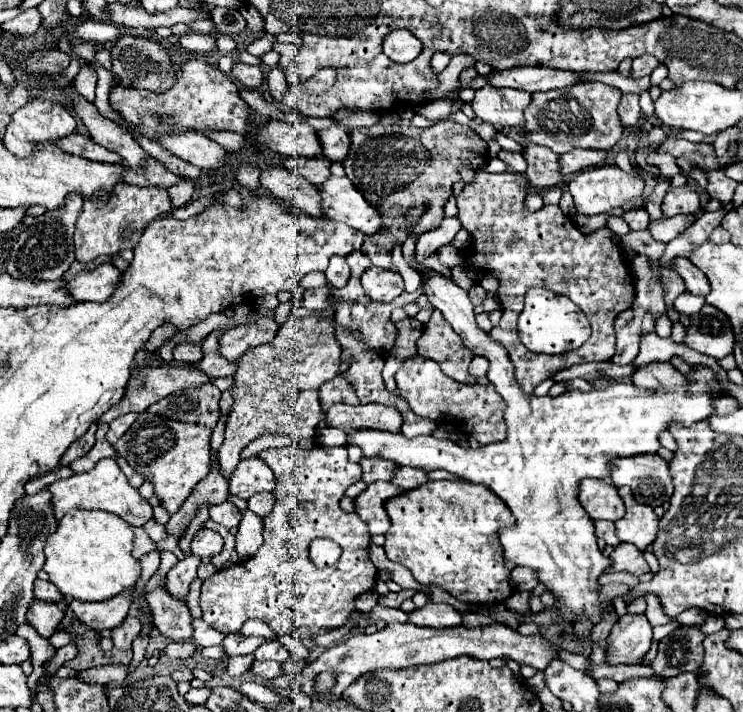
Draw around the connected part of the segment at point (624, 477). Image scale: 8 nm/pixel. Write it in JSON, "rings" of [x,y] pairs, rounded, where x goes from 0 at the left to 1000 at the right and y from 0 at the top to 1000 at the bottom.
{"rings":[[[859,639],[859,642],[843,642],[843,645],[829,645],[824,647],[829,650],[829,659],[824,659],[824,678],[829,684],[845,681],[853,692],[853,698],[875,712],[891,709],[894,704],[899,704],[899,698],[904,695],[904,667],[899,659],[899,650],[888,642],[888,639]]]}

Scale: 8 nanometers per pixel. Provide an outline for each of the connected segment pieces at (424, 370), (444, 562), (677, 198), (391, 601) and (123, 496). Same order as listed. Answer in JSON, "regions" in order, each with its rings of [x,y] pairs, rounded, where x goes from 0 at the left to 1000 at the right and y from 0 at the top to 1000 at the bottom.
{"regions":[[[[557,499],[549,501],[541,518],[533,524],[533,541],[538,555],[552,566],[552,574],[565,586],[606,594],[611,603],[638,614],[646,625],[676,619],[681,614],[678,560],[673,560],[673,552],[668,544],[662,544],[662,538],[616,538],[600,529],[581,504]]],[[[627,673],[616,676],[576,676],[560,687],[544,690],[520,704],[520,721],[528,732],[528,740],[520,749],[517,774],[525,788],[544,794],[555,802],[557,813],[568,822],[587,819],[598,824],[606,836],[635,850],[668,850],[681,844],[689,836],[684,816],[684,799],[678,796],[676,768],[670,760],[670,743],[692,737],[689,721],[657,684],[646,678],[630,678]]],[[[929,260],[902,263],[891,282],[894,305],[907,305],[913,299],[939,299],[939,296],[942,296],[942,277]]],[[[536,830],[536,833],[520,833],[520,836],[514,836],[514,838],[509,841],[509,847],[511,847],[511,850],[517,850],[517,853],[538,853],[538,847],[541,847],[544,841],[555,838],[555,836],[557,836],[557,830]]],[[[137,645],[118,664],[108,664],[108,667],[97,667],[92,673],[75,676],[75,678],[65,681],[65,690],[70,692],[67,709],[70,709],[75,732],[81,732],[94,715],[135,715],[135,718],[145,718],[145,721],[153,721],[153,723],[164,726],[178,740],[191,740],[197,732],[205,729],[202,706],[188,698],[186,687],[175,684],[170,667],[162,662],[162,656],[159,656],[159,650],[153,645]]]]}

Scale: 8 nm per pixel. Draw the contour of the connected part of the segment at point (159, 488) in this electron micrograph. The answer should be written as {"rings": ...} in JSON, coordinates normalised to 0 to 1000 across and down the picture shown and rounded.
{"rings":[[[191,580],[178,603],[162,614],[153,631],[183,664],[207,681],[215,709],[226,718],[226,723],[234,723],[253,695],[258,695],[264,678],[269,678],[269,673],[275,673],[283,662],[283,608],[283,603],[264,594],[240,594]]]}

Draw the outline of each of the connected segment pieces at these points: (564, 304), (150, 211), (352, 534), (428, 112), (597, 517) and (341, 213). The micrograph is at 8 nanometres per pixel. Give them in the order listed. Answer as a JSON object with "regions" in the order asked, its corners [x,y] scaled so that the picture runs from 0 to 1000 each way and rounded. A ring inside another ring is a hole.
{"regions":[[[[721,403],[708,412],[705,437],[697,445],[697,468],[713,493],[751,499],[778,490],[794,473],[795,459],[786,440],[764,417]]],[[[159,257],[151,268],[151,277],[143,288],[113,282],[113,291],[102,310],[100,341],[102,341],[102,367],[121,369],[135,358],[156,358],[170,347],[183,347],[194,319],[210,305],[226,299],[231,285],[226,268],[213,263],[186,263],[175,257]]],[[[431,625],[420,631],[398,631],[398,628],[358,631],[350,636],[350,645],[355,645],[371,667],[371,687],[369,687],[371,712],[366,715],[363,723],[355,726],[355,763],[345,774],[345,779],[334,785],[334,791],[323,788],[275,813],[269,836],[272,869],[301,892],[323,889],[326,878],[334,869],[355,872],[371,892],[393,892],[396,886],[401,886],[404,895],[436,892],[463,878],[466,867],[476,858],[479,838],[498,830],[506,819],[509,799],[495,782],[495,760],[498,760],[495,740],[490,737],[487,729],[482,729],[479,721],[466,721],[455,709],[463,690],[487,670],[485,653],[468,647],[466,628],[431,628]],[[393,726],[398,726],[398,737],[390,735]],[[425,754],[447,757],[460,768],[460,782],[452,794],[431,799],[420,791],[415,768],[417,760]]],[[[584,142],[584,145],[576,145],[576,147],[568,147],[568,150],[560,150],[560,162],[568,162],[573,164],[579,173],[587,173],[598,164],[603,164],[608,156],[608,142]]],[[[786,673],[781,678],[778,704],[797,732],[832,732],[840,723],[840,706],[829,684],[808,673]]],[[[447,246],[436,260],[431,260],[431,271],[433,271],[433,296],[444,308],[460,310],[495,333],[517,327],[514,324],[517,310],[509,291],[501,291],[501,285],[495,285],[490,274],[479,268],[468,249]]]]}

